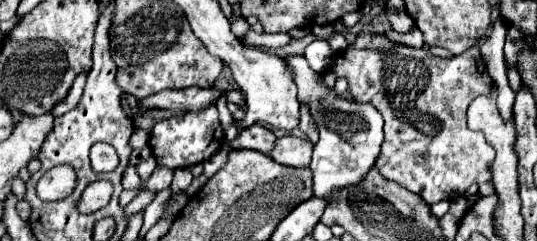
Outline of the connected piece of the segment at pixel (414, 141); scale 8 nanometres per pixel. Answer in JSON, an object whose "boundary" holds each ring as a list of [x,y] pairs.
{"boundary":[[[362,34],[352,46],[336,56],[334,70],[336,76],[348,78],[352,100],[372,102],[384,116],[383,129],[386,136],[375,164],[384,178],[394,180],[410,192],[422,196],[428,204],[464,196],[464,192],[472,184],[478,184],[481,196],[495,194],[490,172],[492,148],[488,148],[488,142],[484,140],[484,136],[480,136],[480,132],[472,132],[466,126],[466,106],[472,102],[472,96],[488,92],[490,80],[478,48],[468,48],[460,56],[444,60],[424,48],[416,50],[388,44],[382,34]]]}

